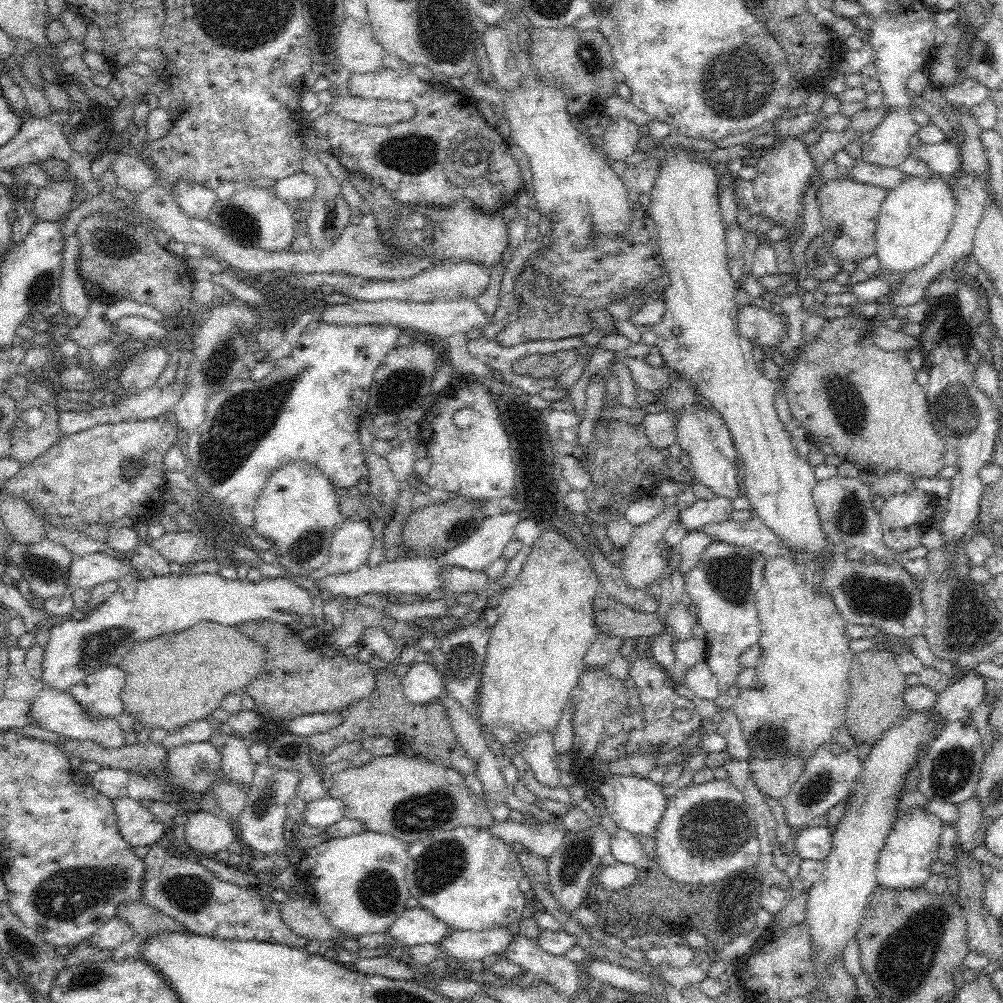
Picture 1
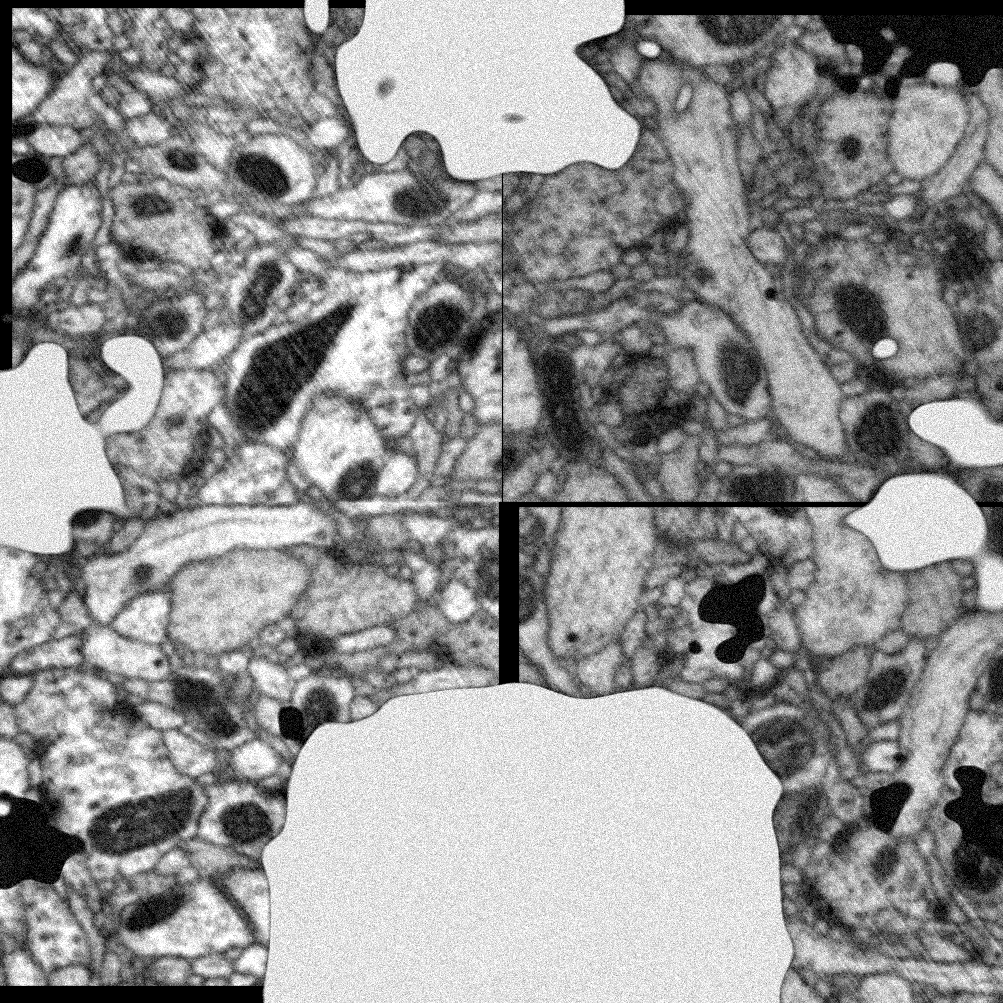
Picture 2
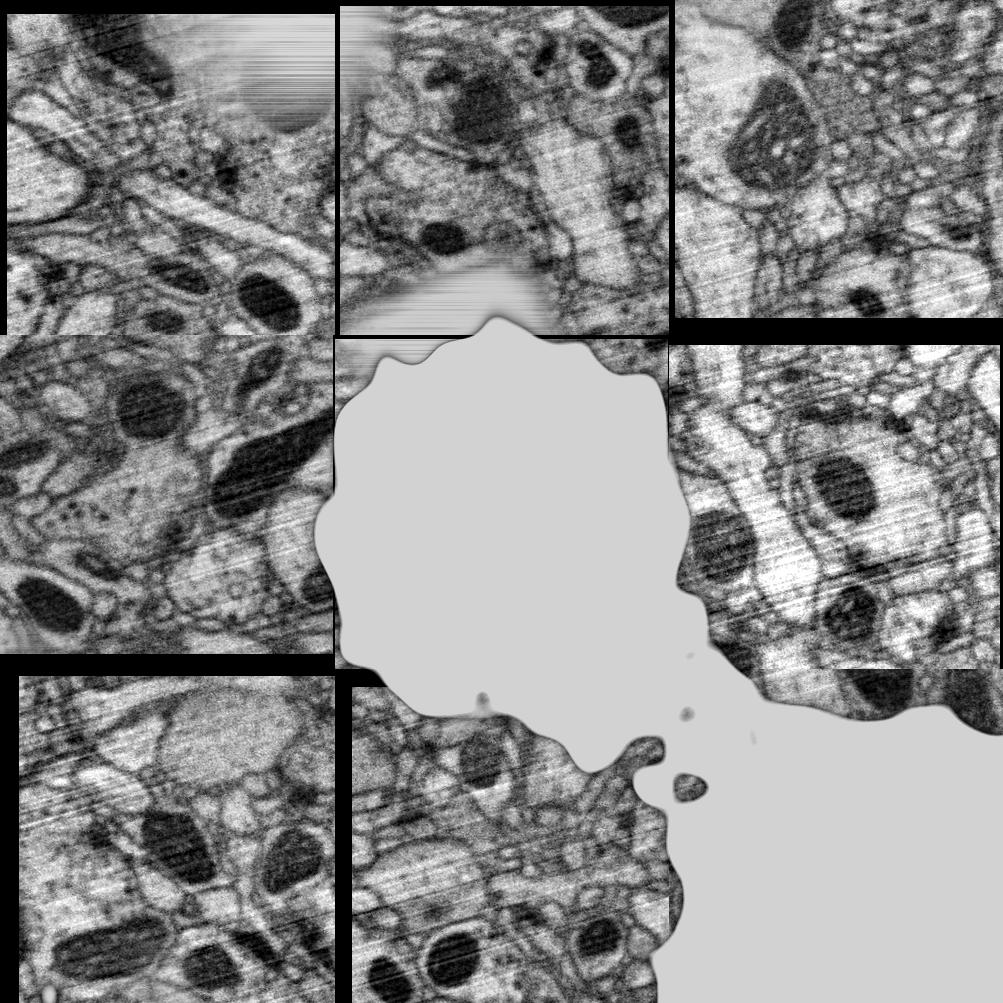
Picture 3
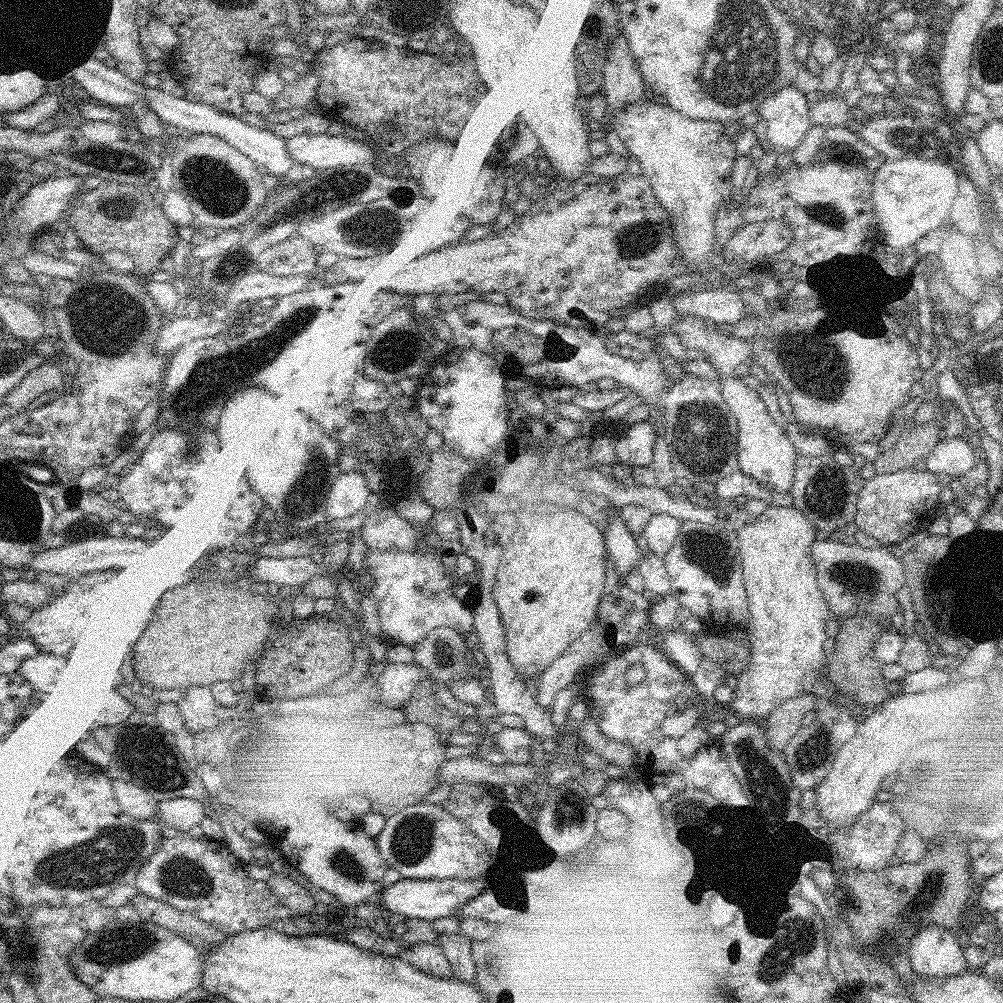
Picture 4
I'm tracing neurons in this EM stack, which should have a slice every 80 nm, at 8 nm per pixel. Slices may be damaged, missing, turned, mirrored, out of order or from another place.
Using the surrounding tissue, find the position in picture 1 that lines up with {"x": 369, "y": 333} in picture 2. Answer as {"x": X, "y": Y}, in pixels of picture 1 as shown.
{"x": 335, "y": 387}

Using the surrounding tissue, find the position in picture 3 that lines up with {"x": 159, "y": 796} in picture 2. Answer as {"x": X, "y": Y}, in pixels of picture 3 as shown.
{"x": 121, "y": 930}

